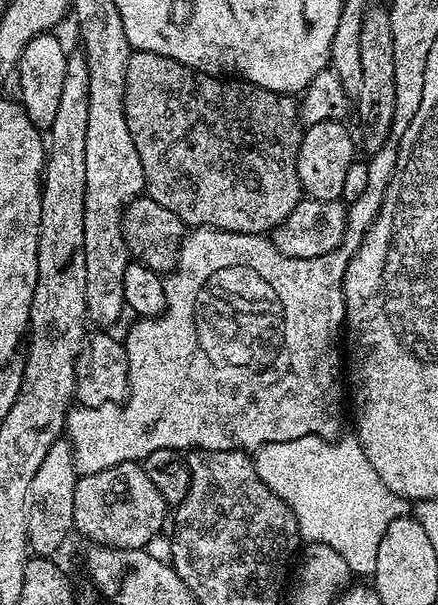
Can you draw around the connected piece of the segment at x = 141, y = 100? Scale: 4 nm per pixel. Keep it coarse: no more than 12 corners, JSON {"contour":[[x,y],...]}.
{"contour":[[134,51],[145,196],[266,235],[304,199],[293,96]]}

